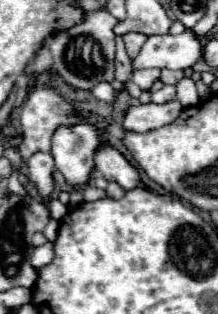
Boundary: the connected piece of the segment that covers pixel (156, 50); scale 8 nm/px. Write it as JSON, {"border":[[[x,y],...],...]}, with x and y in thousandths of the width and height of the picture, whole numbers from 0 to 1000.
{"border":[[[872,92],[826,111],[697,111],[606,201],[615,220],[872,220],[927,188],[927,156],[927,124]]]}

